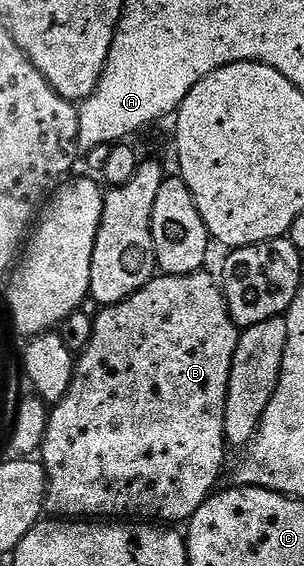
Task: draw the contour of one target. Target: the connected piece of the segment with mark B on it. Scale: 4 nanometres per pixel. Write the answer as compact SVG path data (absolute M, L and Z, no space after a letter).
M206 270L195 271L192 275L165 275L149 280L133 297L124 303L105 307L94 316L93 337L89 345L78 356L75 376L69 385L69 393L50 408L47 416L47 432L41 448L41 462L47 470L47 502L59 517L102 517L107 521L158 521L163 525L179 525L190 520L197 509L216 490L215 482L223 471L223 458L229 452L225 433L225 409L229 373L233 365L233 353L237 353L237 341L241 334L235 326L227 308L223 289L218 278L207 275Z

